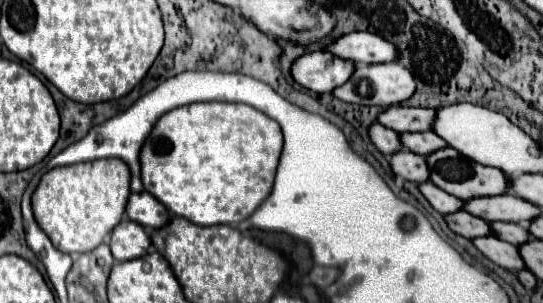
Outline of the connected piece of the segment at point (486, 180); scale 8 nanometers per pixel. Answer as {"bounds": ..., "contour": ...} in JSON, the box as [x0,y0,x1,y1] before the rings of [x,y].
{"bounds":[427,148,507,200],"contour":[[[441,148],[439,152],[431,152],[431,156],[427,156],[427,166],[431,170],[431,182],[437,184],[439,188],[443,188],[445,192],[453,194],[455,198],[461,200],[469,200],[469,198],[477,198],[477,196],[493,196],[493,194],[503,194],[507,188],[507,178],[501,170],[497,168],[489,168],[489,166],[481,166],[473,160],[463,158],[457,150],[453,148]]]}

